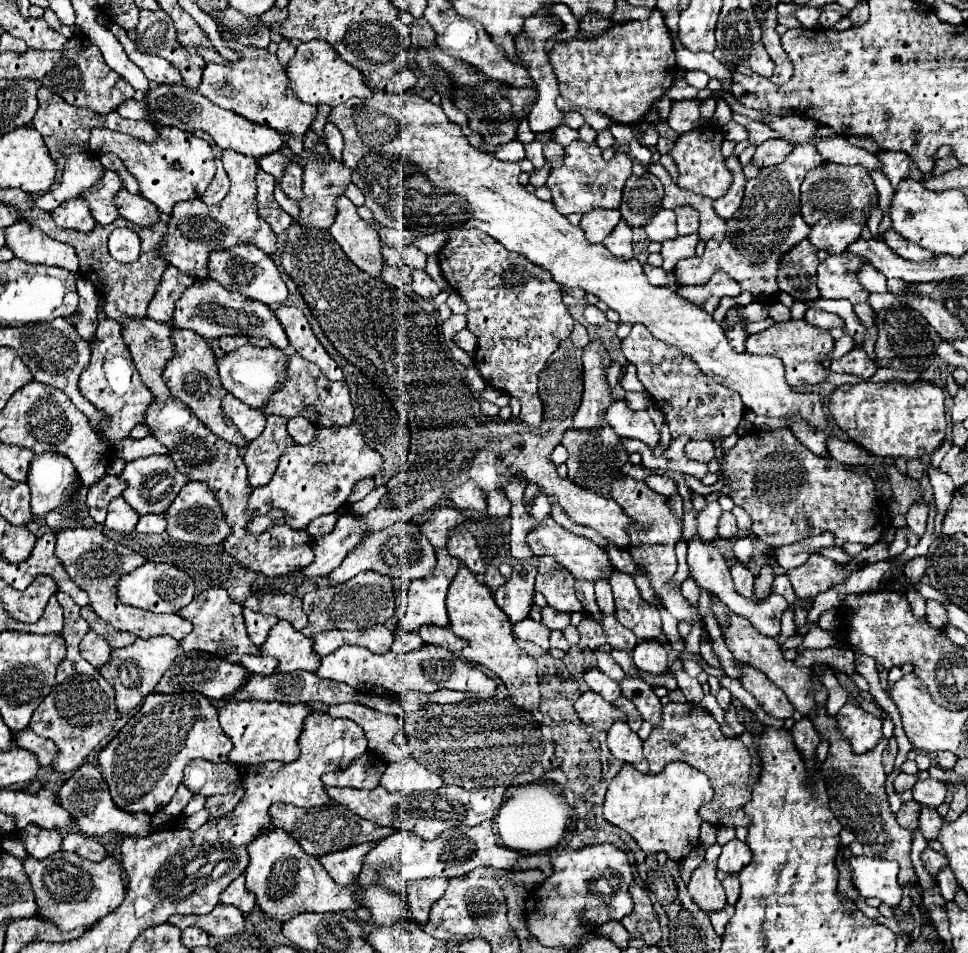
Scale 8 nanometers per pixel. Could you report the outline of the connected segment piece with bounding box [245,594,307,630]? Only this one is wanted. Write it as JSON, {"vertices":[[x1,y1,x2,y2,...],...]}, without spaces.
{"vertices":[[265,594,261,598,249,596,245,600,245,608,259,612,259,614,271,614,271,616,283,618,289,624,293,624,295,630,303,630,307,624,307,614,301,608,301,598,291,596,291,594,285,594,285,596]]}

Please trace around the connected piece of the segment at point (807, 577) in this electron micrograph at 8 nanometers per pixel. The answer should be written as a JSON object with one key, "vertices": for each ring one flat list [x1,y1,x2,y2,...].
{"vertices":[[813,554,805,564,787,572,793,590,801,598,813,598,829,588,843,584,849,576,847,564,825,558,823,554]]}

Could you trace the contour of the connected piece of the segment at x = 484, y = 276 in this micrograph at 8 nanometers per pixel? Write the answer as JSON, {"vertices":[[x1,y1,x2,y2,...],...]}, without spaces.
{"vertices":[[449,230,449,240,447,240,445,246,439,250,437,258,439,258,439,266,441,266,441,272,443,272,445,280,447,280,449,286,465,300,465,304,469,306,469,310,467,310,467,314,465,314,465,316,467,316,467,330,471,330,471,332,477,336,477,346,479,346,479,350,475,352,475,358,473,358,475,368,479,370,479,374,485,378,487,384,491,384,491,386,497,388,497,390,505,390,507,394,519,398,519,402,521,402,521,414,519,414,519,418,521,418,523,422,527,422,531,428,539,428,541,416,543,416,543,406,541,406,541,400,539,400,539,394,537,394,537,376,539,376,539,372,545,368,547,358,557,350,559,340,567,338,569,332,571,332,571,328,573,328,573,324,575,324,575,320,571,318,567,306,561,302,561,286,555,284,555,280,551,280,551,274,549,274,549,272,543,272,539,266,531,264,525,256,519,256,519,254,515,254,515,252,505,250,503,244,499,244,497,240,491,240,491,236,487,236,487,234,479,232,479,230]]}

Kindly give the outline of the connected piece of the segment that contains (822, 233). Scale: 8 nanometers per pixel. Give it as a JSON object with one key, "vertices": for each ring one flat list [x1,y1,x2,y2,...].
{"vertices":[[853,212,849,218,839,220,819,220,811,226,809,242,817,250,825,250,827,254,841,254,845,252,847,244,857,240,861,236,861,228,865,226,863,212]]}

